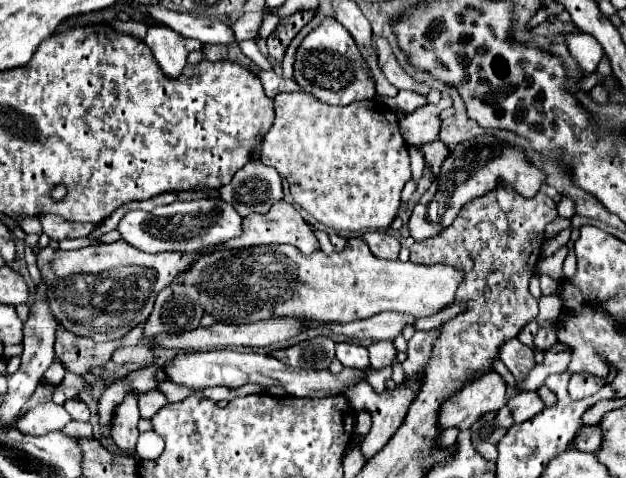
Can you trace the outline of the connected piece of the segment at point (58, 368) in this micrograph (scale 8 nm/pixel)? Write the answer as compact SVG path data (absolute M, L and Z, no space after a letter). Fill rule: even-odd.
M53 363L51 366L46 370L43 377L53 385L59 384L62 379L64 378L66 373L65 368L59 363Z

